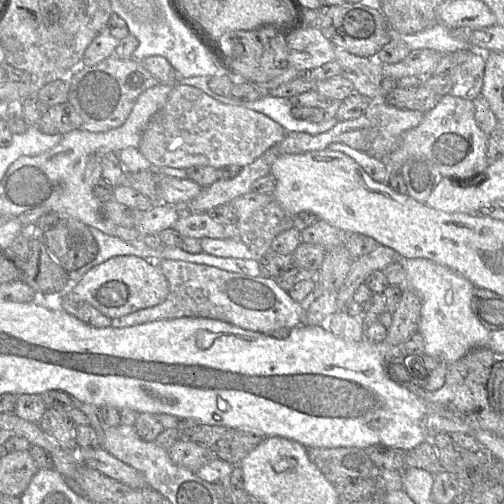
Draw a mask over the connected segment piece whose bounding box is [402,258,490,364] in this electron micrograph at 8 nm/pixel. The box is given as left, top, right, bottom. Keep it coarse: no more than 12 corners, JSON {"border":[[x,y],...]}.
{"border":[[425,258],[402,259],[421,299],[424,354],[453,363],[486,347],[475,286]]}

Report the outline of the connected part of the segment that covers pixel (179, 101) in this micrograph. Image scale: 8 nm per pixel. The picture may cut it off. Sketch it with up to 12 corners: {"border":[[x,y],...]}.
{"border":[[178,83],[139,150],[155,169],[244,167],[287,131]]}

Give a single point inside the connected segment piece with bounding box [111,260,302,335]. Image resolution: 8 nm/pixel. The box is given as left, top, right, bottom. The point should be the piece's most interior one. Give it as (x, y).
(258, 304)

